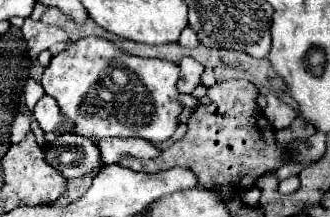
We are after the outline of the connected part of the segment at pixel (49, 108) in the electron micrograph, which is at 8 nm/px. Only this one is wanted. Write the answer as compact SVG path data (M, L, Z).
M43 95L43 97L37 101L37 105L35 105L35 109L33 109L33 115L35 115L35 119L39 121L39 127L41 127L43 131L57 131L59 127L65 127L65 125L67 125L67 119L65 119L65 115L59 111L57 101L55 101L53 97L49 97L49 95Z

